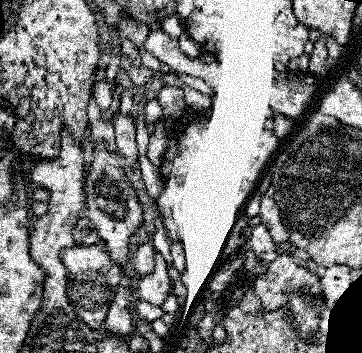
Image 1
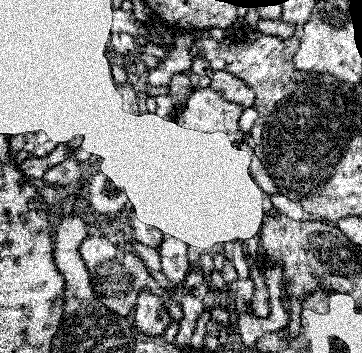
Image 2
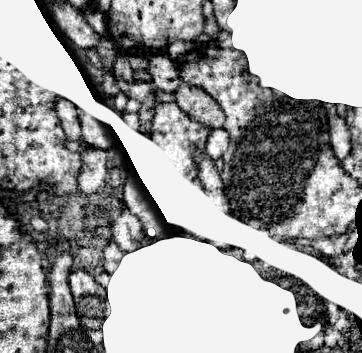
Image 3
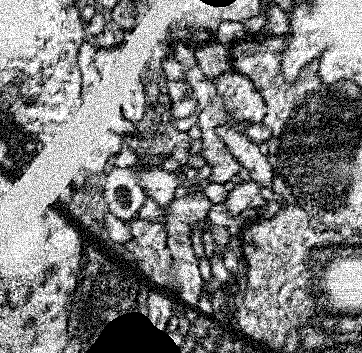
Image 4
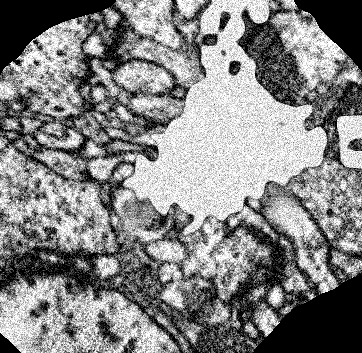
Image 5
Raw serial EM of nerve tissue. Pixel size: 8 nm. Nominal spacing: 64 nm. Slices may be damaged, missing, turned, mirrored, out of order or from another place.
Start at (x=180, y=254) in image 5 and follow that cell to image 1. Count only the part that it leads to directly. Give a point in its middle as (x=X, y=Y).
(x=146, y=255)

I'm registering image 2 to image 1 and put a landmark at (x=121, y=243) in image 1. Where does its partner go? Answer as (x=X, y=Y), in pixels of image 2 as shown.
(x=123, y=224)

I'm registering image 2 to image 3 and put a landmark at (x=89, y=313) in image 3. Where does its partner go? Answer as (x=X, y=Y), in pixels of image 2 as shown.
(x=108, y=281)

